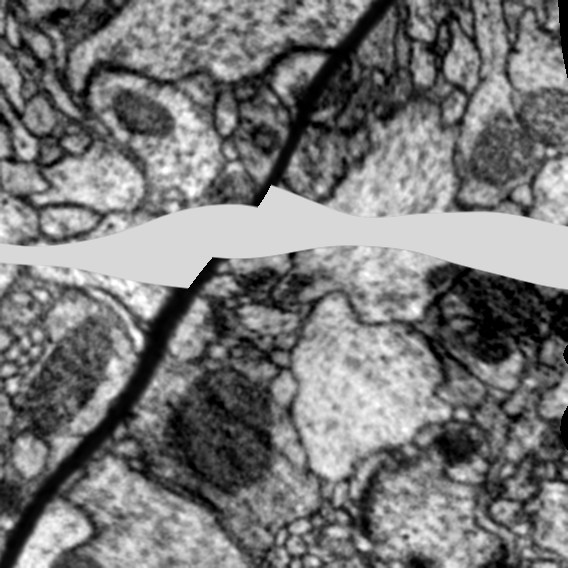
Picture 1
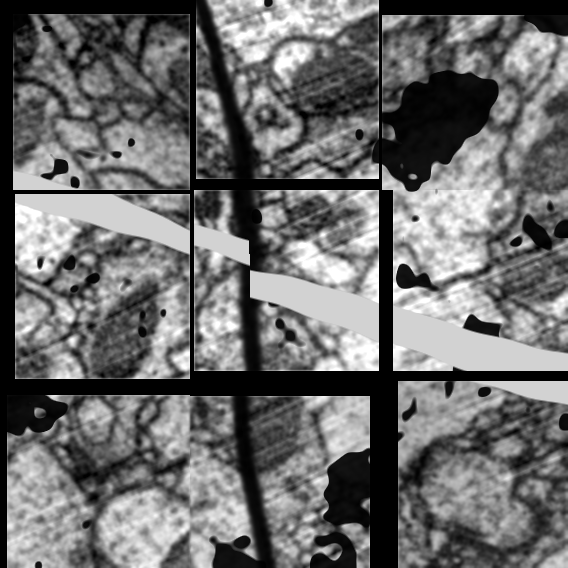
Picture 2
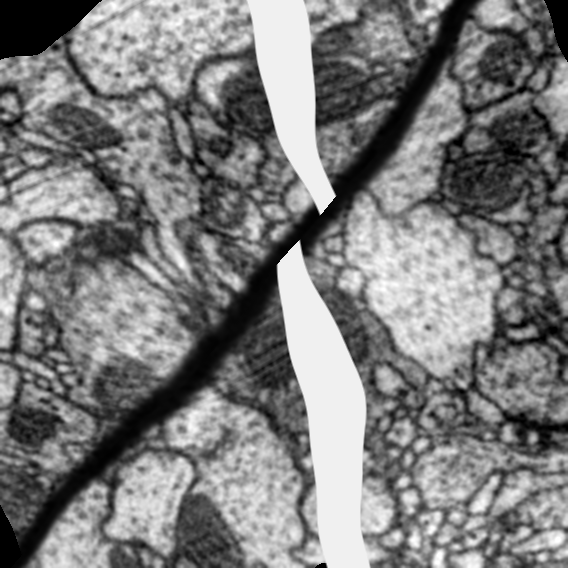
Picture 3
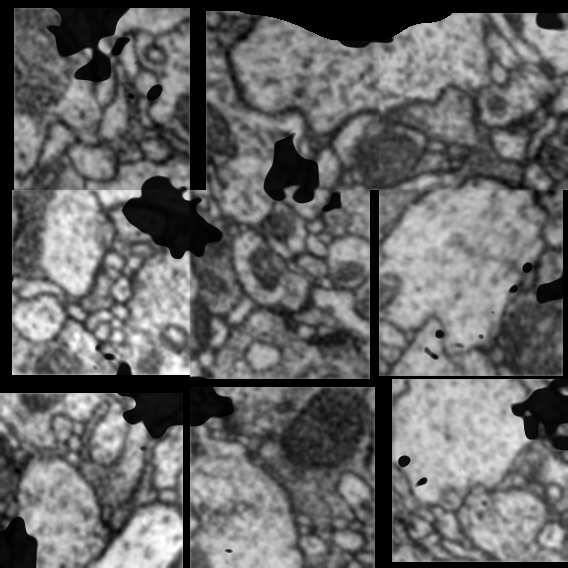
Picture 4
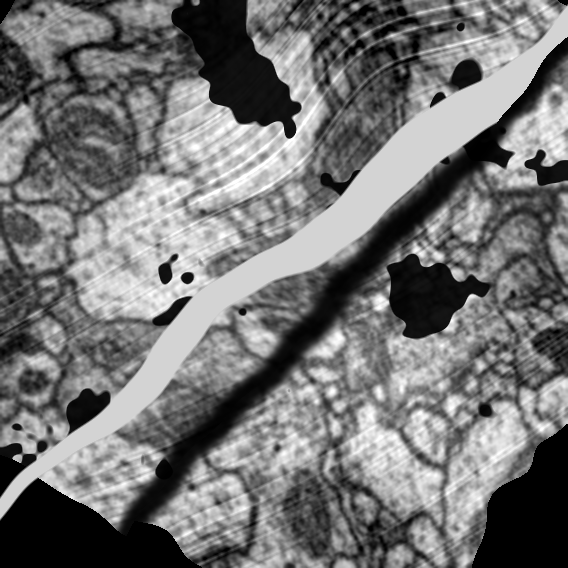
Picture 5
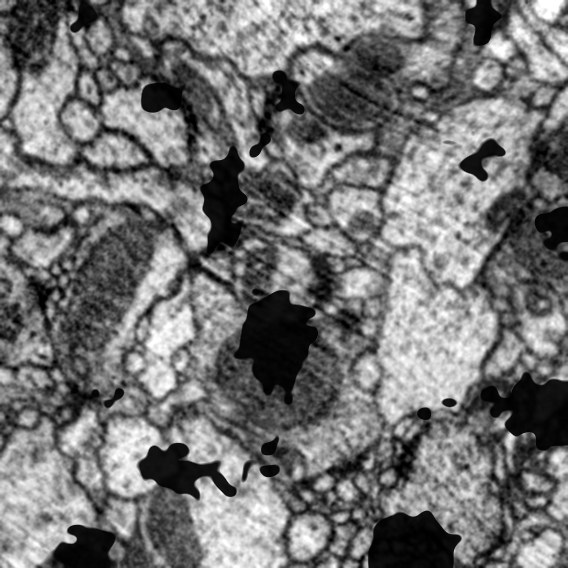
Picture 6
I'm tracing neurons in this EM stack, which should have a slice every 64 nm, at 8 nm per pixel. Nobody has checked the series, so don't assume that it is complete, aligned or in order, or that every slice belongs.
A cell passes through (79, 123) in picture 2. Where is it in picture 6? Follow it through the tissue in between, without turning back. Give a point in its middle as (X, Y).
(82, 124)

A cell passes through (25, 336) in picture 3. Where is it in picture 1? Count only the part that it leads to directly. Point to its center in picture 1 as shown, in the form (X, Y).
(21, 308)

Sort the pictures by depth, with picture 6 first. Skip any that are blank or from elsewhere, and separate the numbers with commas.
6, 1, 2, 3, 4, 5

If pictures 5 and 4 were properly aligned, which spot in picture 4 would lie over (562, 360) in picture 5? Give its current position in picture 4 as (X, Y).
(54, 352)

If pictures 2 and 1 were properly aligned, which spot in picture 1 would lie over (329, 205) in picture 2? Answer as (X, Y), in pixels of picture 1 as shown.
(274, 274)

